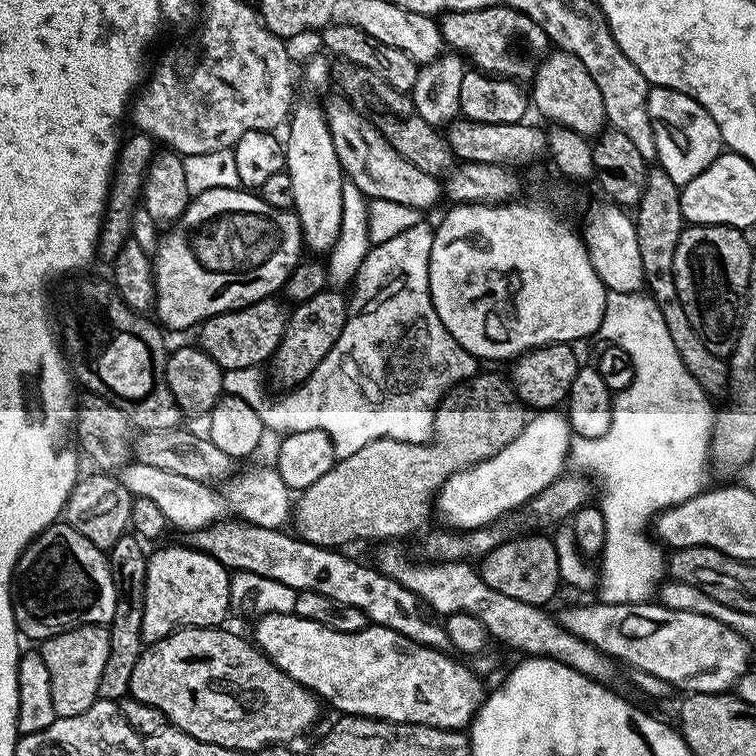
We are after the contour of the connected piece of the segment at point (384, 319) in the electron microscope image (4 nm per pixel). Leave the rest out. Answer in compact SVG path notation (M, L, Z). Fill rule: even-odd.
M421 222L402 230L395 238L373 244L350 288L348 320L333 349L314 369L312 376L299 386L285 391L281 400L264 404L260 389L260 372L255 368L224 373L224 391L229 396L250 402L260 413L269 433L287 434L298 430L322 430L334 442L337 457L343 458L362 450L366 442L390 438L398 442L427 444L432 439L436 409L456 384L471 380L478 371L478 361L442 326L430 294L430 250L433 225Z

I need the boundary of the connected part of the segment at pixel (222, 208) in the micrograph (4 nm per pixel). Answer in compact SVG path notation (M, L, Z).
M206 190L192 197L179 220L159 237L154 255L155 319L165 329L195 329L212 316L275 297L304 251L295 211L266 206L252 190Z

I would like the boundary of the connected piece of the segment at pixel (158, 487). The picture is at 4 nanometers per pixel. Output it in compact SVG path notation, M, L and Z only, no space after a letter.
M129 462L119 469L118 479L133 498L150 498L150 502L156 503L173 529L186 528L186 532L191 534L197 528L205 528L207 524L215 524L216 521L225 519L226 505L215 487L184 478L173 471Z

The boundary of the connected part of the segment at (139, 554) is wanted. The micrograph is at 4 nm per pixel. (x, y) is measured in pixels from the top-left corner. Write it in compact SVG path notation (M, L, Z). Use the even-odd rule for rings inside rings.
M125 534L114 542L112 548L107 549L108 565L112 568L112 577L116 583L116 601L114 602L114 618L108 628L110 634L110 655L106 657L106 666L102 670L102 679L98 682L98 697L101 700L121 701L128 696L130 678L134 675L134 666L138 666L138 658L145 650L142 638L142 610L144 609L144 595L146 594L146 570L148 569L149 553L144 552L145 545L135 535Z

